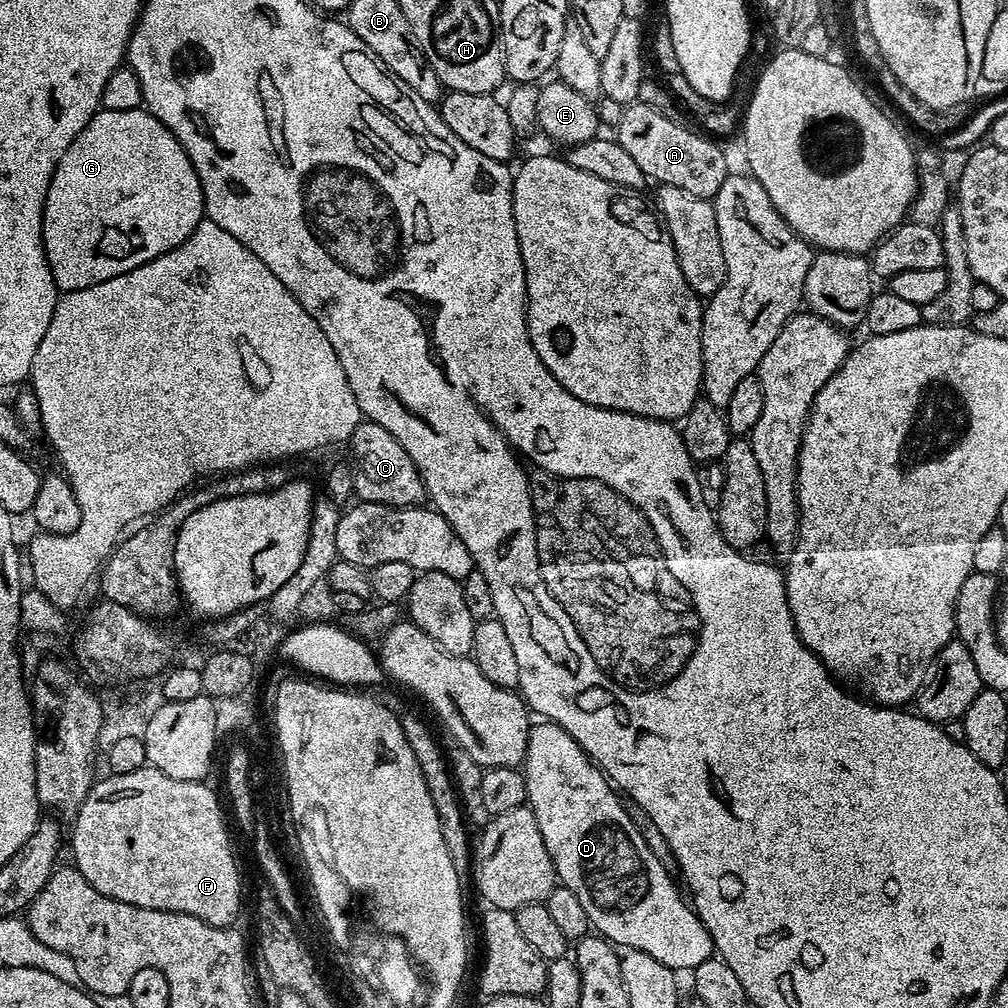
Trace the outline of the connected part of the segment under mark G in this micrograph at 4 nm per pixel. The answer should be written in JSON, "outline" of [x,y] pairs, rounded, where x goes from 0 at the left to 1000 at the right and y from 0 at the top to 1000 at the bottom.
{"outline":[[[140,105],[133,109],[100,109],[93,112],[87,124],[81,128],[69,141],[65,153],[58,161],[58,165],[52,174],[52,180],[48,186],[48,195],[44,201],[44,247],[50,268],[54,272],[54,280],[61,291],[81,288],[85,284],[93,284],[97,280],[105,280],[105,276],[113,276],[117,272],[125,272],[125,268],[133,268],[185,240],[188,232],[203,217],[202,193],[196,173],[177,137],[153,113],[149,113],[146,107]]]}

